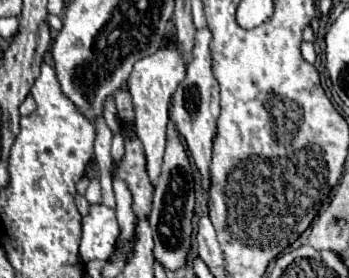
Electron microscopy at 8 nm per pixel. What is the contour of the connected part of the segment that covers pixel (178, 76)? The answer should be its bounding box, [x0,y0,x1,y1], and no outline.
[128,45,186,185]

